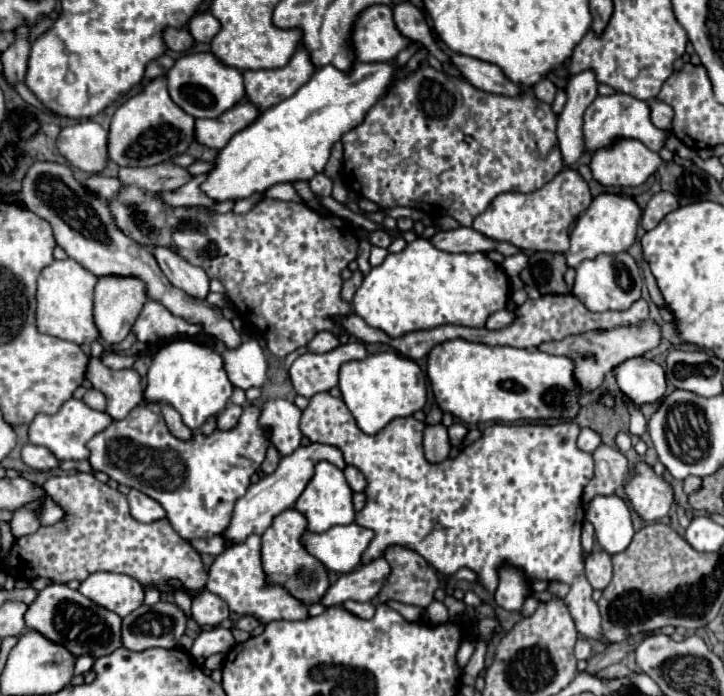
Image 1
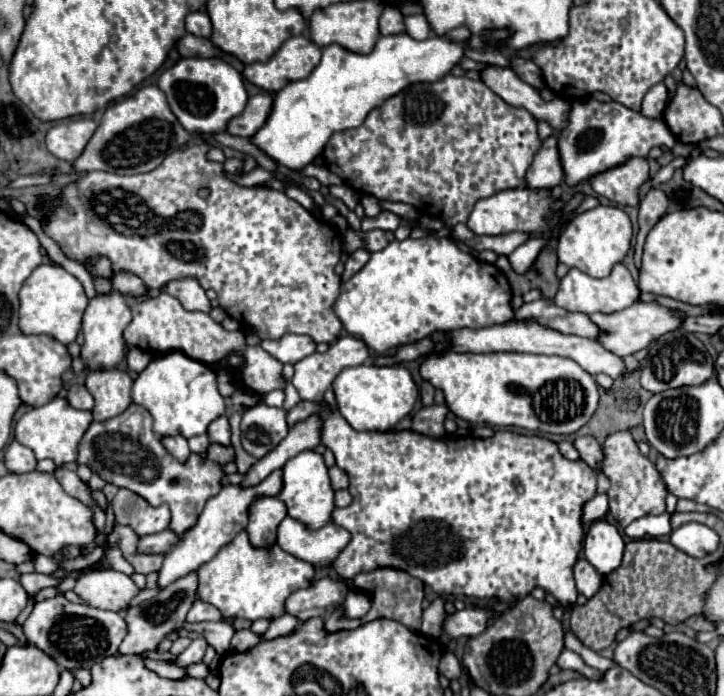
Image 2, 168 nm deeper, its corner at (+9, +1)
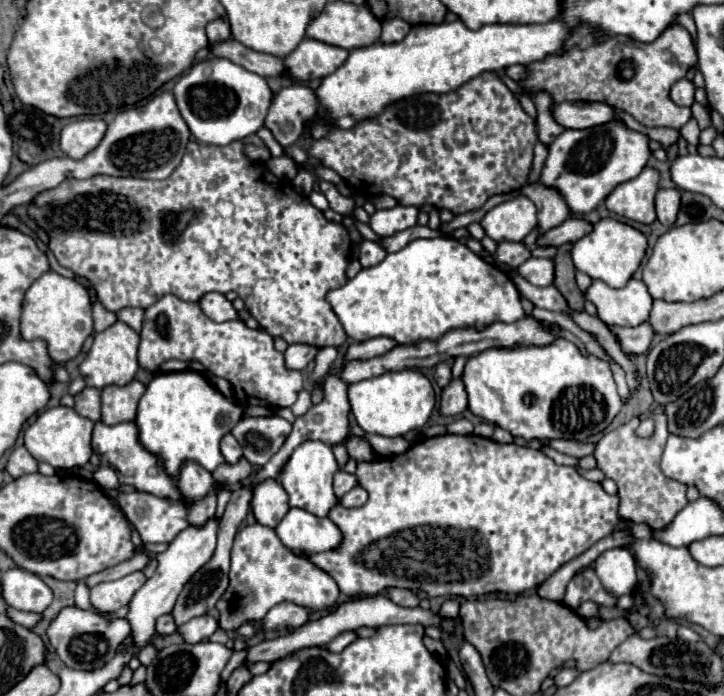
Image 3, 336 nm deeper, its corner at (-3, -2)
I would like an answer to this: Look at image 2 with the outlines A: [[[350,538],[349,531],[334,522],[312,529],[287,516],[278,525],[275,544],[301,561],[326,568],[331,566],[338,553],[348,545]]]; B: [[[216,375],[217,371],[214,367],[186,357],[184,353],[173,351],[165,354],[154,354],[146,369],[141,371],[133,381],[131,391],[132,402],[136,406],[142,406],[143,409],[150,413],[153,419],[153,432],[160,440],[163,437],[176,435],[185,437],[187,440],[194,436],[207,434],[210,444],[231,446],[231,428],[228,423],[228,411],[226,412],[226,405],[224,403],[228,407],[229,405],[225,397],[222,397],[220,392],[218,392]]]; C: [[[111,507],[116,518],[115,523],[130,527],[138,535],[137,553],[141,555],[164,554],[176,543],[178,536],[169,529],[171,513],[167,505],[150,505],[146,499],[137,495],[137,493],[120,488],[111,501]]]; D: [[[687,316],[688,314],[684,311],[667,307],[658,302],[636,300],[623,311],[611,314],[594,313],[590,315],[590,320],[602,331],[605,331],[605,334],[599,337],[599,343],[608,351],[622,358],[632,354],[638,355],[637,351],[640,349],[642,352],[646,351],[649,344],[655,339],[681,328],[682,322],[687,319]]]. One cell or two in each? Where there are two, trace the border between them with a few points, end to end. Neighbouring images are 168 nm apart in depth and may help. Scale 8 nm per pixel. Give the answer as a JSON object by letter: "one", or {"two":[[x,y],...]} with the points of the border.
{"A":"one","B":{"two":[[226,415],[218,416],[207,427],[207,433]]},"C":{"two":[[168,529],[145,534],[139,538]]},"D":"one"}

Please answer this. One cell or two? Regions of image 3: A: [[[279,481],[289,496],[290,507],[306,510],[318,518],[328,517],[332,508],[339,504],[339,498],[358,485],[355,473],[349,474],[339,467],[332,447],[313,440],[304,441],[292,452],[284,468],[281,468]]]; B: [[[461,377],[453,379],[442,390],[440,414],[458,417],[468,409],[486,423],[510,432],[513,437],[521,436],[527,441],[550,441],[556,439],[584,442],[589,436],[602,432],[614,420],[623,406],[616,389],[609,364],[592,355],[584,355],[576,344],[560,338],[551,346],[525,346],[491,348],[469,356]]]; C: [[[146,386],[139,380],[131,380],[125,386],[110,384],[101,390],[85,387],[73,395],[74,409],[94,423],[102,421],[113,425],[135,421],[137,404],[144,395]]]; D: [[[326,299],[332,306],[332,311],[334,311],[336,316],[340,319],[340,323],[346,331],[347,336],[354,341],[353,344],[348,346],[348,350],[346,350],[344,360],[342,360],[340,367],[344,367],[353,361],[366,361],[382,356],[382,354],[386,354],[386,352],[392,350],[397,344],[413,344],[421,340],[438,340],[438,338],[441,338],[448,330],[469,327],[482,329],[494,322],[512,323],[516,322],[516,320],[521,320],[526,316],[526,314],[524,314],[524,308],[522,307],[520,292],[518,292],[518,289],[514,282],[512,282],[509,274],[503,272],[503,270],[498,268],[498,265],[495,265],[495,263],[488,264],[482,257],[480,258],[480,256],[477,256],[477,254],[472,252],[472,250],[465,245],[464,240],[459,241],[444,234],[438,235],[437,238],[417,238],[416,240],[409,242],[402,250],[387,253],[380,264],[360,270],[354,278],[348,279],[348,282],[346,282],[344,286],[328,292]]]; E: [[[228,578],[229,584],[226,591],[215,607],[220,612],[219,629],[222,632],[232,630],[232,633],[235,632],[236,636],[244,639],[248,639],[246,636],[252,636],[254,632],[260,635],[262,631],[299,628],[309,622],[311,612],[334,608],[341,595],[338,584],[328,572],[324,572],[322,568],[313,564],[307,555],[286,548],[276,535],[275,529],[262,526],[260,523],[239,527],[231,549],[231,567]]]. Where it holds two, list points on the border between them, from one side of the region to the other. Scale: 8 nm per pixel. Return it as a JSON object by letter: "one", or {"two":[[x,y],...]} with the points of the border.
{"A":{"two":[[340,468],[332,478],[333,491],[338,498]]},"B":{"two":[[461,377],[465,392],[468,407]]},"C":{"two":[[101,390],[101,405],[101,420]]},"D":{"two":[[354,341],[384,336],[391,337],[397,343]]},"E":{"two":[[311,611],[300,603],[285,600],[276,604],[259,621],[244,623],[235,632]]}}

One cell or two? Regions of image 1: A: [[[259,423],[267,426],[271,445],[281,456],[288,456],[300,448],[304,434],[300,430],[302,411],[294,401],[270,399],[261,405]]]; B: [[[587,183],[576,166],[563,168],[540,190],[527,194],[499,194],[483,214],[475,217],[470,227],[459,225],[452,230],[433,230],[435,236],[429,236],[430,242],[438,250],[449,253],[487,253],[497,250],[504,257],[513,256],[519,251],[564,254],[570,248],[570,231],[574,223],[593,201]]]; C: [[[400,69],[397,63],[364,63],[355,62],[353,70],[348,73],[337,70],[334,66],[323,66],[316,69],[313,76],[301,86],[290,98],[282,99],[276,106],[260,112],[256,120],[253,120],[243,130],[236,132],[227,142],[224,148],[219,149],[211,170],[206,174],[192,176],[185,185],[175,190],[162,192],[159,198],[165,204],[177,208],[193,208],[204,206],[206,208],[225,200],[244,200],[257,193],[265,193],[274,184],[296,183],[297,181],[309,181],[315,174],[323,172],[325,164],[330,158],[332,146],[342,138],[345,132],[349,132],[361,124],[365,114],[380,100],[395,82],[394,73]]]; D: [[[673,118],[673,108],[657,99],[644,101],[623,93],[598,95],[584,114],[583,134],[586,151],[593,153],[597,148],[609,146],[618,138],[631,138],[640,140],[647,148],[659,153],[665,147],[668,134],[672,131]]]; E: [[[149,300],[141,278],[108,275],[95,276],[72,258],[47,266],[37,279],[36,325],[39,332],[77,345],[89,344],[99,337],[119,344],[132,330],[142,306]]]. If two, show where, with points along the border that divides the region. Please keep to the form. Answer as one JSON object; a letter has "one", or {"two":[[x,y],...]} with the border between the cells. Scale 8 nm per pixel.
{"A":"one","B":{"two":[[469,227],[490,239],[512,243],[519,250]]},"C":{"two":[[206,174],[199,188],[216,202]]},"D":{"two":[[648,101],[650,121],[656,127],[665,129],[668,132]]},"E":{"two":[[99,277],[93,289],[93,320],[100,336]]}}

